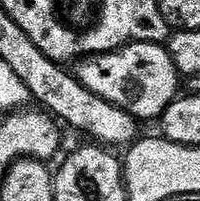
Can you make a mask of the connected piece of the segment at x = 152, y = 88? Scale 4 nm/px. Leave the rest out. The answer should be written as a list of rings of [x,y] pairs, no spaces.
[[[134,41],[132,45],[124,45],[115,53],[98,53],[86,57],[77,67],[75,76],[79,84],[99,99],[130,113],[141,123],[160,119],[169,104],[182,92],[183,78],[177,72],[168,48],[161,43]]]

